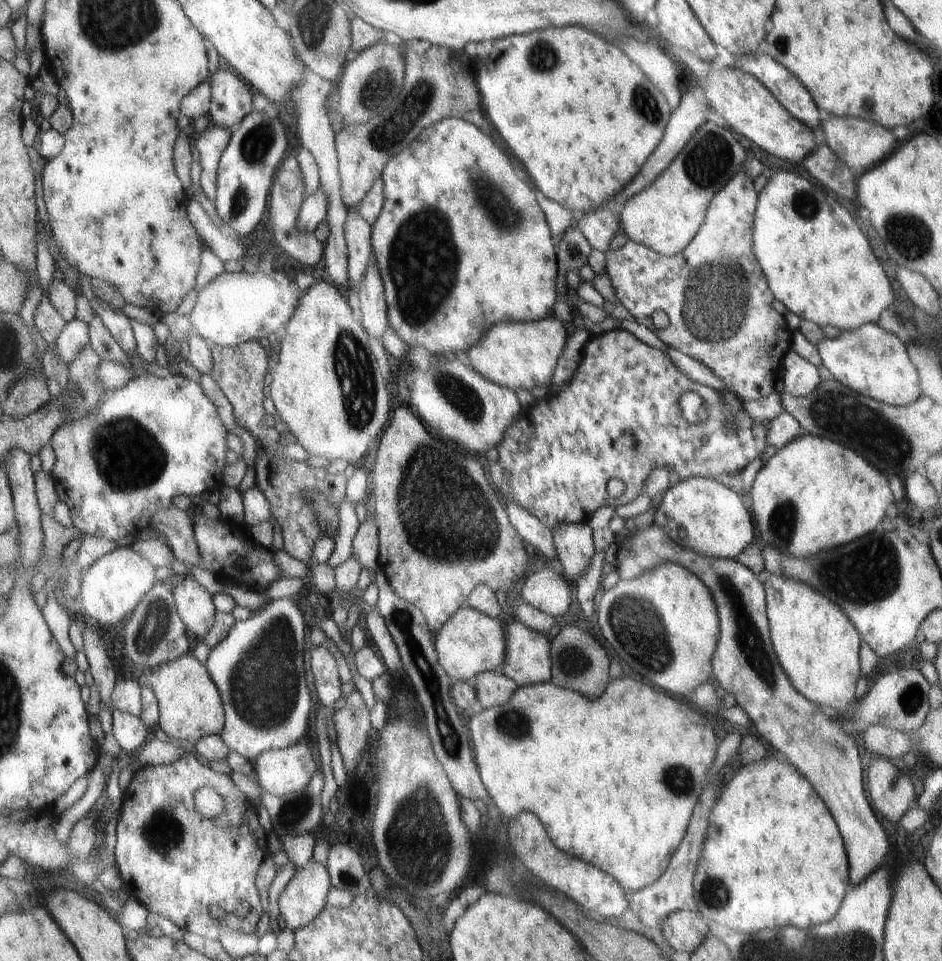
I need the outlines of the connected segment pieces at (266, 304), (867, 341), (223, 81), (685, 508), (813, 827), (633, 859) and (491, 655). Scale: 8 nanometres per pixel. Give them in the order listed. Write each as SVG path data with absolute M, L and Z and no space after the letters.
M279 267L270 274L251 273L246 270L239 273L225 272L199 293L194 310L189 312L195 329L212 344L237 347L245 342L266 341L268 336L278 334L288 324L300 306L301 290L296 280Z
M878 323L862 324L854 330L842 331L838 338L822 340L817 348L823 365L830 371L834 379L876 402L892 407L903 407L916 402L922 394L918 371L908 357L905 344L896 335L883 330Z
M228 68L214 72L210 80L213 86L213 99L210 118L212 124L233 130L247 116L256 111L255 97L251 85Z
M716 479L677 480L658 501L656 511L656 526L662 526L678 544L702 556L735 559L754 540L754 522L744 498Z
M765 756L759 761L740 764L735 771L725 777L722 792L720 792L720 796L718 796L714 808L712 808L712 814L710 814L710 824L708 824L708 830L706 830L706 842L704 842L704 848L702 848L702 860L700 860L698 872L696 872L695 896L698 900L699 911L705 921L712 920L712 922L744 934L754 934L754 932L762 932L762 930L776 930L776 928L786 927L808 930L813 926L824 924L836 916L849 887L849 874L848 857L836 821L832 818L826 804L818 796L814 787L790 762Z
M634 678L612 680L605 694L602 700L590 700L581 692L562 688L553 682L531 684L518 688L510 704L486 709L481 714L471 714L468 727L475 757L482 778L488 786L488 792L508 820L514 822L520 814L534 812L549 829L558 848L610 873L610 876L619 880L627 891L639 891L652 886L669 871L674 856L685 842L692 817L702 798L702 791L709 780L710 766L714 762L714 734L708 724L702 724L702 716L696 710L692 710L686 702L676 702L676 698L670 698L668 694L662 694Z
M468 604L450 618L444 628L435 635L435 643L442 666L450 674L452 684L458 684L460 680L474 683L478 676L485 672L502 671L508 658L507 630L503 619L488 616Z

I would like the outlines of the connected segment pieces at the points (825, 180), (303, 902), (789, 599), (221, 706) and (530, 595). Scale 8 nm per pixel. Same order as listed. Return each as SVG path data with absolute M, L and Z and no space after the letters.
M821 142L810 156L802 160L802 166L814 180L822 184L825 191L830 190L848 200L856 196L854 182L857 182L857 176L844 162L838 160L825 142Z
M315 859L297 871L279 898L281 914L286 918L288 927L298 930L312 924L329 905L328 894L332 892L332 886L333 880L328 865L321 864Z
M771 573L764 578L769 636L788 680L814 704L831 706L840 712L849 710L856 700L858 678L862 676L859 662L862 640L857 628L836 602L808 584Z
M194 653L145 671L140 681L143 686L154 688L162 710L160 727L170 738L188 740L197 745L207 736L221 735L224 732L227 712L221 688L210 674L207 665L202 664Z
M548 565L526 578L522 599L561 620L572 608L572 588L558 570Z

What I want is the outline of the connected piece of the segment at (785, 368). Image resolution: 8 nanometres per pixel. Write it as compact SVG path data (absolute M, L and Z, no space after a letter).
M792 349L782 359L781 366L782 377L778 387L790 396L804 398L818 388L821 378L816 366Z

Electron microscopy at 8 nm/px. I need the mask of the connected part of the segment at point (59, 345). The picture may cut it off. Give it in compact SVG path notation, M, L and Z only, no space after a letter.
M76 318L68 323L68 326L64 329L64 334L54 342L56 354L68 368L72 368L72 364L80 358L84 348L91 344L90 326L91 324L88 324L88 322Z

